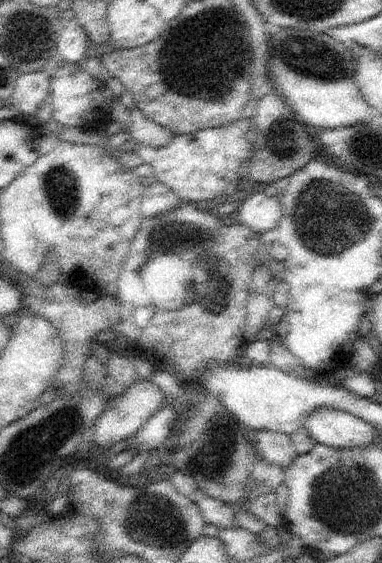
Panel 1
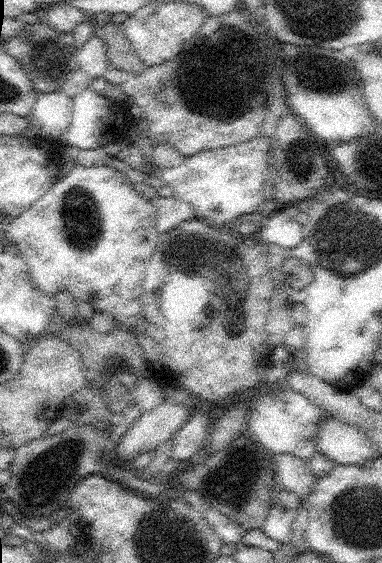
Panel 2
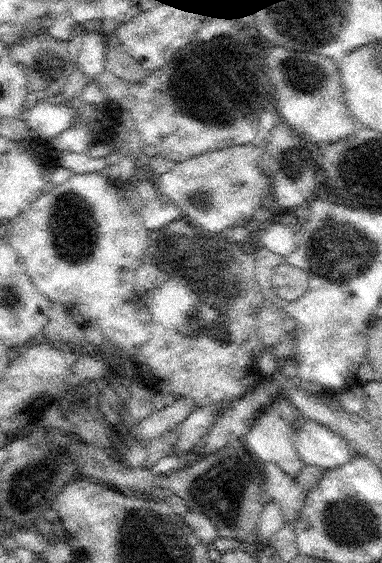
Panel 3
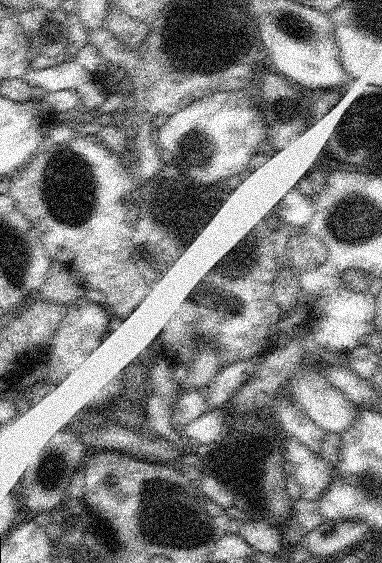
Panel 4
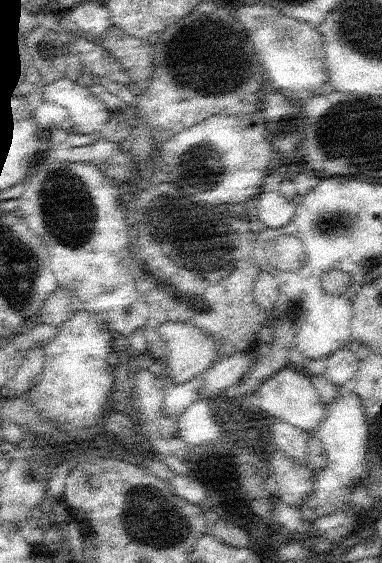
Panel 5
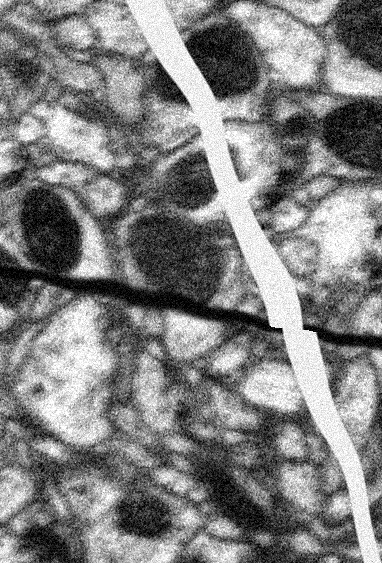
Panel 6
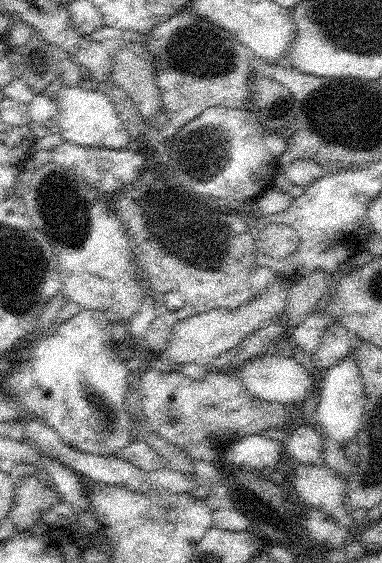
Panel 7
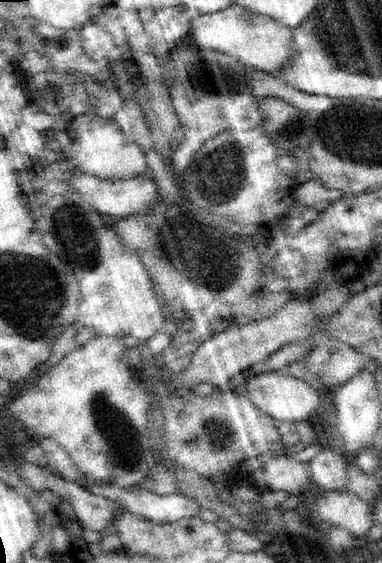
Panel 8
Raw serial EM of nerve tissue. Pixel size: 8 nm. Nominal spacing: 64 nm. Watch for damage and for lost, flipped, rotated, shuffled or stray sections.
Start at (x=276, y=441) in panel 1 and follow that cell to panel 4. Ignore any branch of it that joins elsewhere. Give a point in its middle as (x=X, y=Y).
(x=314, y=473)

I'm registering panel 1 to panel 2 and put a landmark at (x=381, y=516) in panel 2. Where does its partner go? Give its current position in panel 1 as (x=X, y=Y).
(x=364, y=495)

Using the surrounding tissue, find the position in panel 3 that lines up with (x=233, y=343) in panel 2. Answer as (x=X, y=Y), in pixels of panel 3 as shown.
(x=221, y=350)

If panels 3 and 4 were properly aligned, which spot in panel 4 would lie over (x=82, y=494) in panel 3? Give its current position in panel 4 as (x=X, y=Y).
(x=102, y=468)

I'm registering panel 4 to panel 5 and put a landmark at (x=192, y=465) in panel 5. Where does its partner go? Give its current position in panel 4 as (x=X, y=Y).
(x=214, y=463)

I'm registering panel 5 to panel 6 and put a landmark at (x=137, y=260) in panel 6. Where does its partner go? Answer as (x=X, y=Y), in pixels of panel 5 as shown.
(x=154, y=232)

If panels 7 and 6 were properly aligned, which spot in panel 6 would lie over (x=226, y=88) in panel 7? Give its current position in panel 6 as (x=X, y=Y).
(x=246, y=101)

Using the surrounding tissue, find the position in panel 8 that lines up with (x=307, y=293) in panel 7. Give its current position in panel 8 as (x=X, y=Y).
(x=320, y=316)

